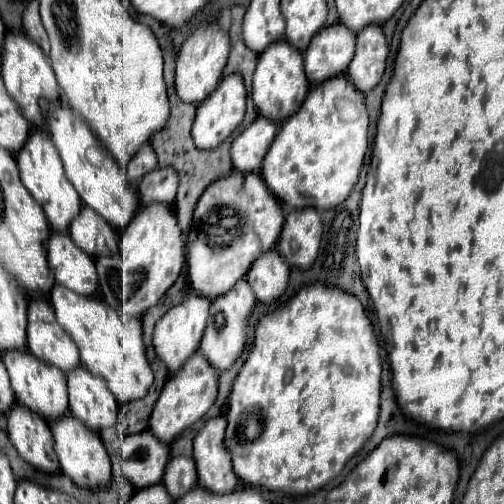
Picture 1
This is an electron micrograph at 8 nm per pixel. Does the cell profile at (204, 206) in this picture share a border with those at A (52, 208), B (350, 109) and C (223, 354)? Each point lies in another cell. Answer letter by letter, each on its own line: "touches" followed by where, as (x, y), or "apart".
A: apart
B: touches (270, 191)
C: touches (229, 290)

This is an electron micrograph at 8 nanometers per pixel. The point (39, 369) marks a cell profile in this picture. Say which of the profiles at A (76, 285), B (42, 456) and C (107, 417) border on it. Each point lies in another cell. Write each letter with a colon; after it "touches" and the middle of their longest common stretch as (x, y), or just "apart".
A: apart
B: touches (32, 411)
C: touches (67, 393)

